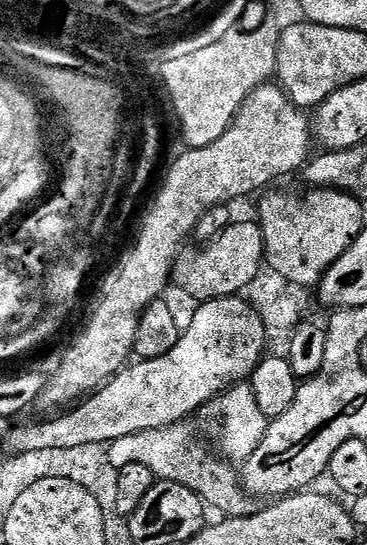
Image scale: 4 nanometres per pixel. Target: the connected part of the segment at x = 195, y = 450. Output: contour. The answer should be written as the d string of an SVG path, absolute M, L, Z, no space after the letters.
M180 422L166 428L127 434L127 438L114 440L107 448L112 467L118 469L132 464L147 466L147 470L151 470L157 480L179 482L195 490L210 509L218 508L226 517L249 516L252 512L258 511L258 497L250 496L245 491L239 479L238 469L220 455L209 456L208 450L197 441L190 424Z

